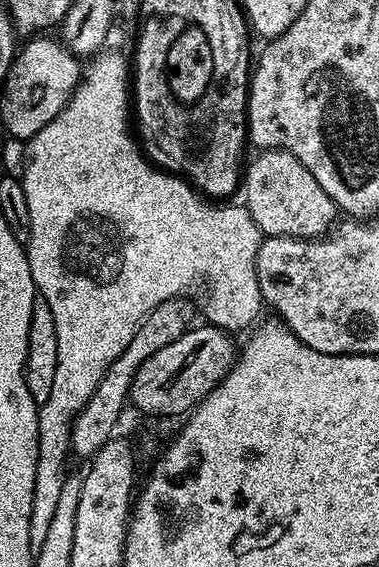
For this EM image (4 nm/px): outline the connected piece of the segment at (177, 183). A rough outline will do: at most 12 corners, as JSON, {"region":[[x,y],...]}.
{"region":[[100,50],[26,143],[25,249],[57,332],[32,547],[71,424],[165,300],[265,306],[265,235],[156,166]]}

